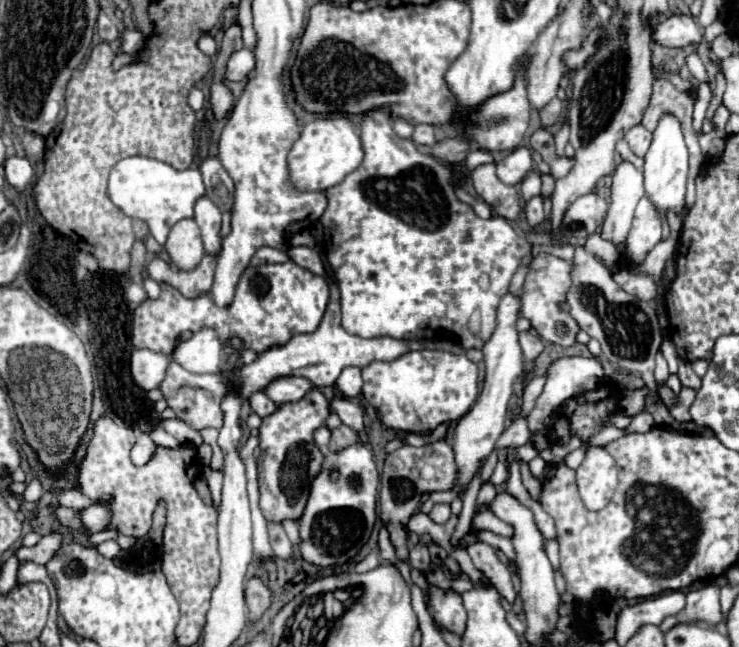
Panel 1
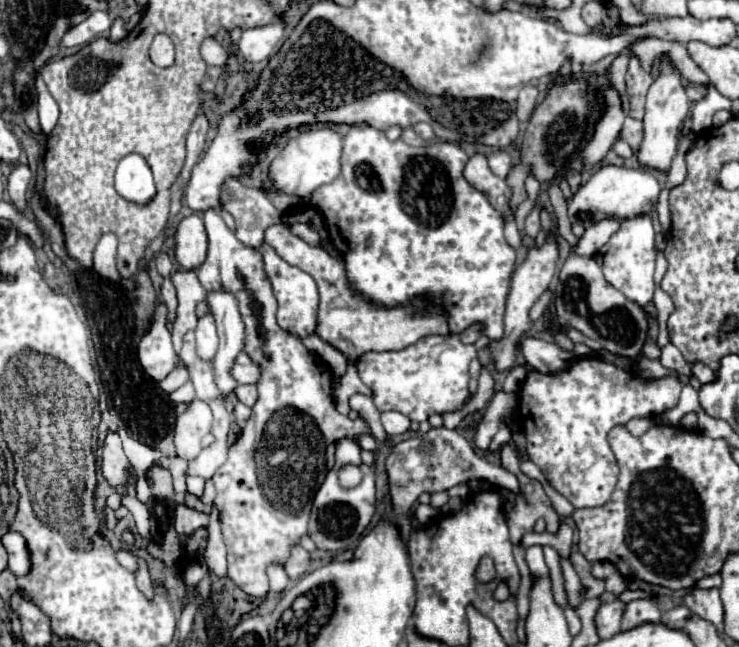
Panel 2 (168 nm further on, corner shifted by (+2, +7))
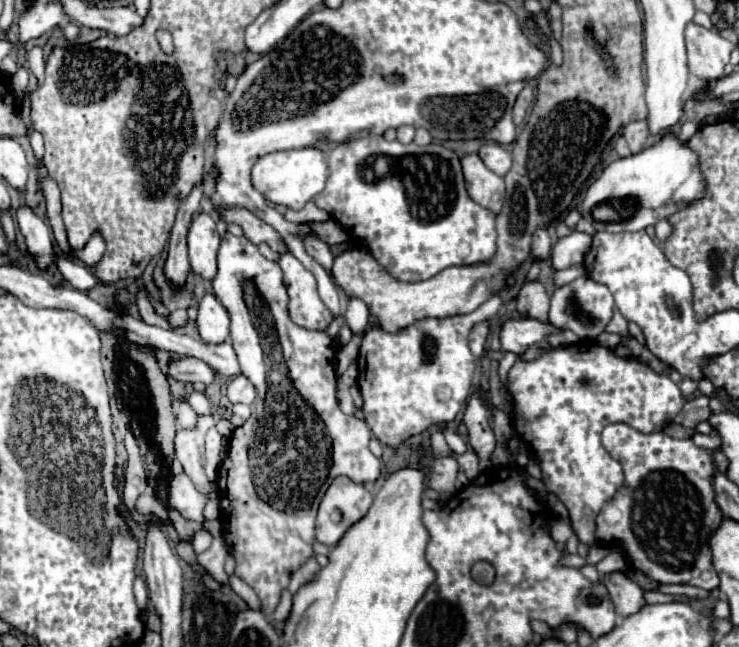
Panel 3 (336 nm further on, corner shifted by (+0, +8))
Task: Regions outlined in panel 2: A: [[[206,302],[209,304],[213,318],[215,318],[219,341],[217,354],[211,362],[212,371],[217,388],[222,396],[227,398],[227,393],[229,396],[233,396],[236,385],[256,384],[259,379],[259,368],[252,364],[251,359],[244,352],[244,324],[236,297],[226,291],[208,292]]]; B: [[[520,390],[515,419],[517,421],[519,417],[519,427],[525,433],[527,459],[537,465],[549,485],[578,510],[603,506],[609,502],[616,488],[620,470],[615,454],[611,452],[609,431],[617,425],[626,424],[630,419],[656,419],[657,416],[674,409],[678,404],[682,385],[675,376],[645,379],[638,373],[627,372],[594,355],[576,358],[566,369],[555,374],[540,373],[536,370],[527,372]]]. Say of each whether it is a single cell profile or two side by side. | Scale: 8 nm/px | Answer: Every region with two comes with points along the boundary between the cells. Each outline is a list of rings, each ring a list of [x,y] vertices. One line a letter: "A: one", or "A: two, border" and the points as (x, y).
A: two, border (243, 352), (234, 359), (230, 368), (230, 374), (240, 383)
B: one

